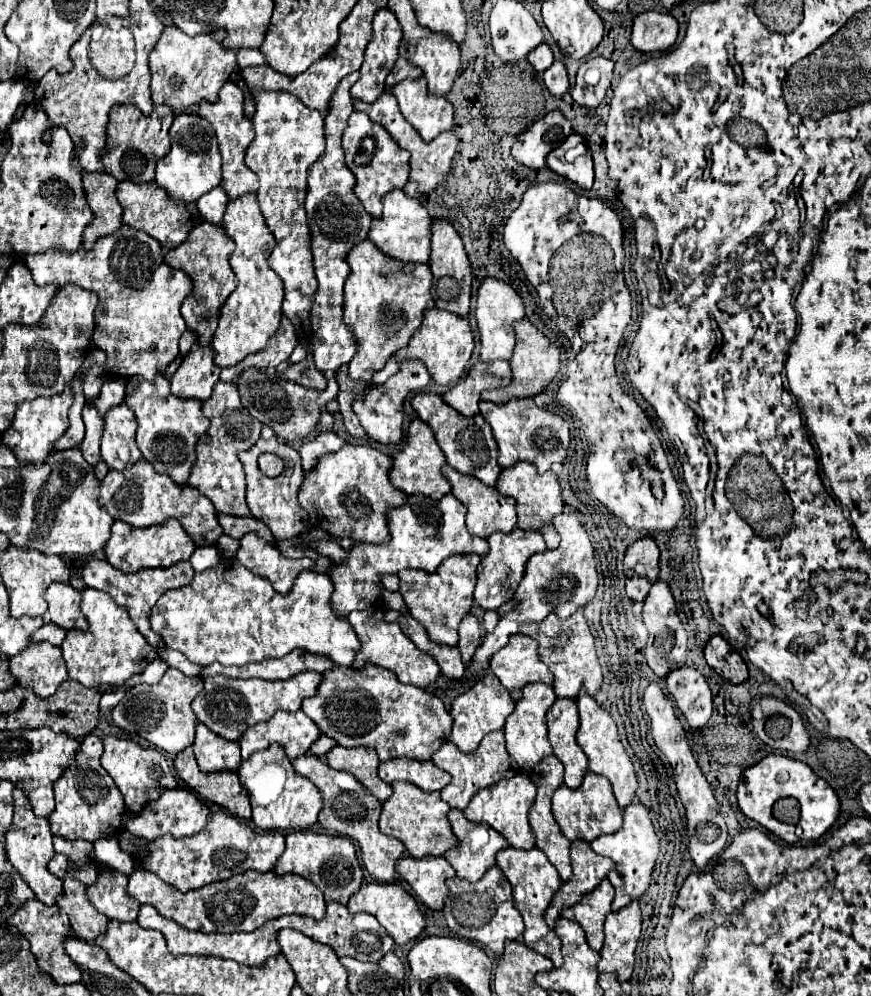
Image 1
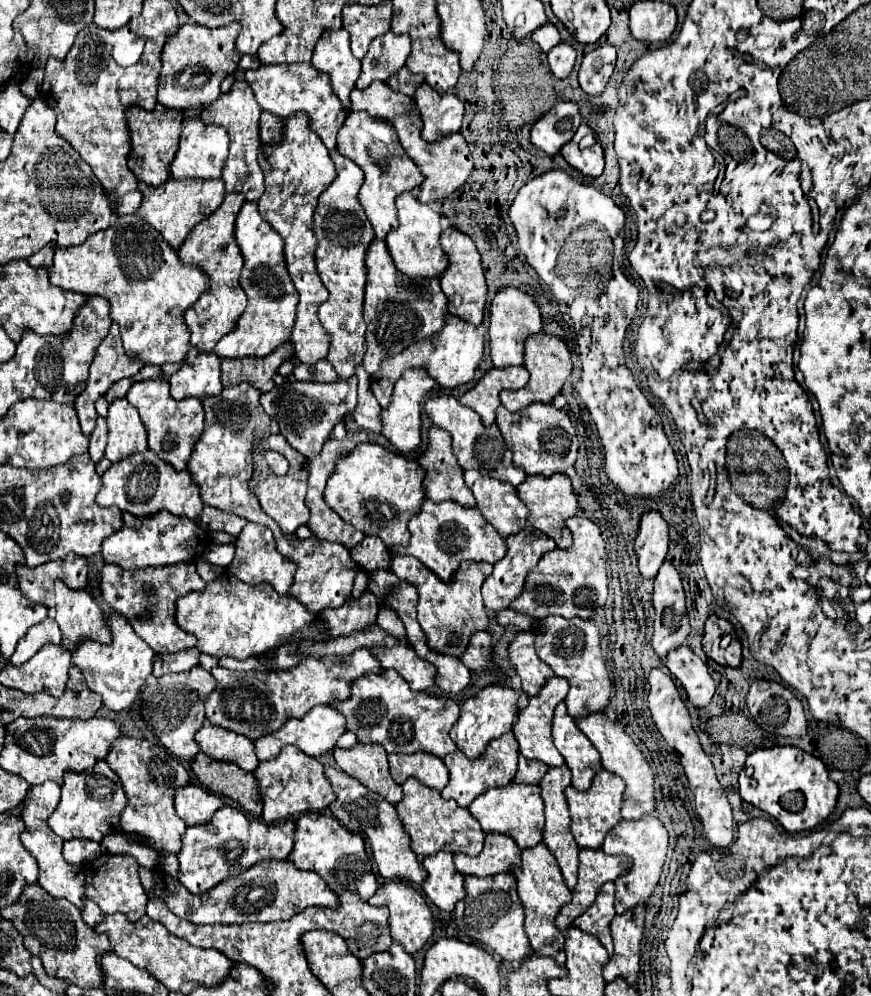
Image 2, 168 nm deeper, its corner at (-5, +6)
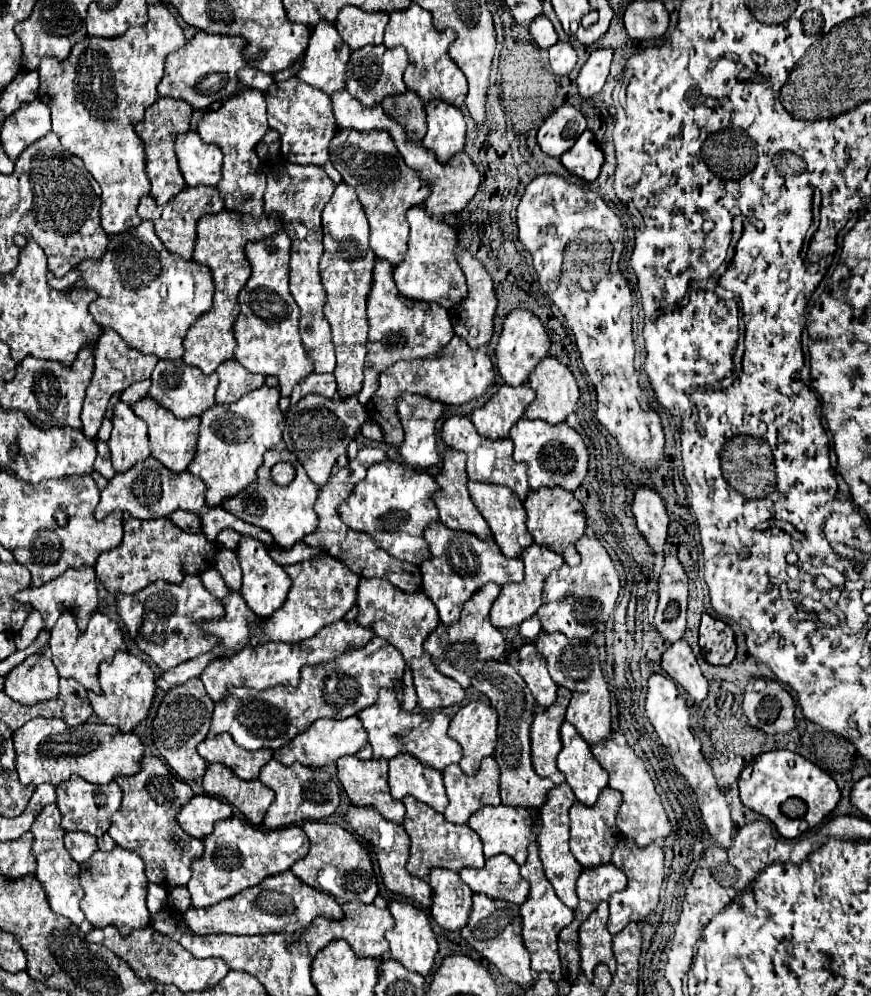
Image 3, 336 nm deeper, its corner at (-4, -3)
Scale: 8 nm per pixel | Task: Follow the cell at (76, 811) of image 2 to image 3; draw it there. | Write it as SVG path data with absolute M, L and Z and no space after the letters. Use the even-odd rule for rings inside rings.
M71 776L69 782L63 782L63 786L57 786L57 808L61 810L61 828L65 832L85 832L95 838L101 838L109 826L111 826L111 816L119 810L121 806L123 792L117 782L109 782L105 786L89 784L83 778Z

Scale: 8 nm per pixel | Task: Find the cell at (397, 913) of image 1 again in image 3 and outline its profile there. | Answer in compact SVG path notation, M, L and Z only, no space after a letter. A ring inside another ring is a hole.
M399 900L389 902L389 912L395 918L395 928L391 928L385 934L385 938L387 938L389 946L391 946L391 958L401 962L405 968L425 976L431 970L435 954L437 954L437 940L435 940L435 934L431 930L431 922L429 922L427 914L423 910L419 910L419 908L415 908L413 904L399 902Z

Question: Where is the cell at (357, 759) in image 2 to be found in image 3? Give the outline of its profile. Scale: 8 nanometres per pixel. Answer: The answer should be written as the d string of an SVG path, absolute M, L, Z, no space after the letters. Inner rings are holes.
M343 756L337 760L337 778L341 782L341 786L345 788L351 804L359 804L359 806L375 806L375 810L397 824L403 824L403 814L405 814L405 806L401 800L393 800L389 794L389 786L387 786L387 760L359 760L355 756Z

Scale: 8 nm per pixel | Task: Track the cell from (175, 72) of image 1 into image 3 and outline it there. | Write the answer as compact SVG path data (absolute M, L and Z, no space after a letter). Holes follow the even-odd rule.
M197 32L181 50L171 52L165 60L165 76L159 84L161 98L179 98L191 104L193 110L207 110L209 104L221 102L239 90L237 70L245 66L241 50L245 48L245 38L241 36L217 36L207 32Z

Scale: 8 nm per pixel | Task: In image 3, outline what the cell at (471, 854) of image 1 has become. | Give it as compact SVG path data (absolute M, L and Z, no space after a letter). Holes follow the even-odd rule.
M507 854L489 858L481 870L465 868L459 876L473 892L483 892L513 904L523 904L529 894L529 882L519 874L519 864L513 858L507 858Z

